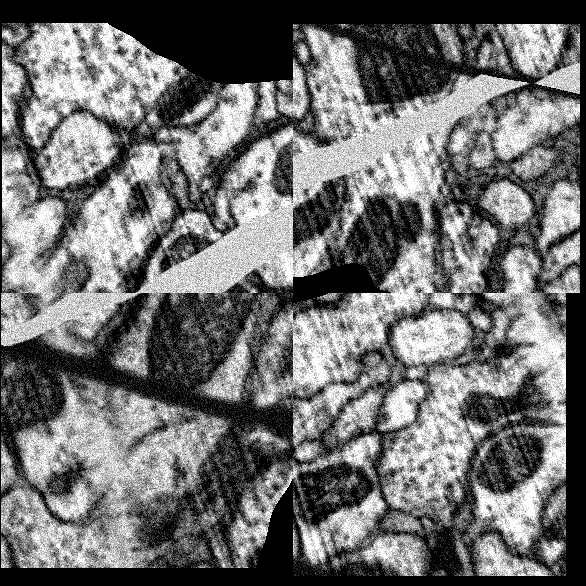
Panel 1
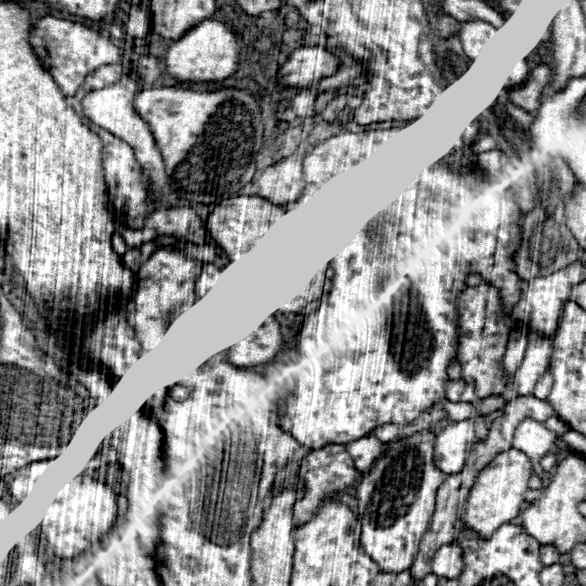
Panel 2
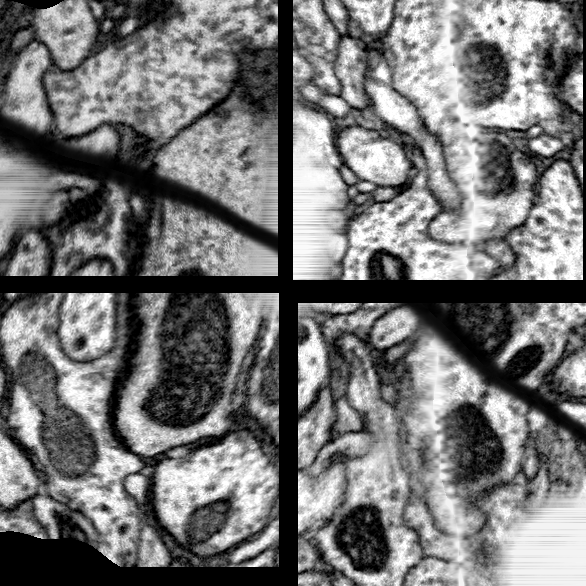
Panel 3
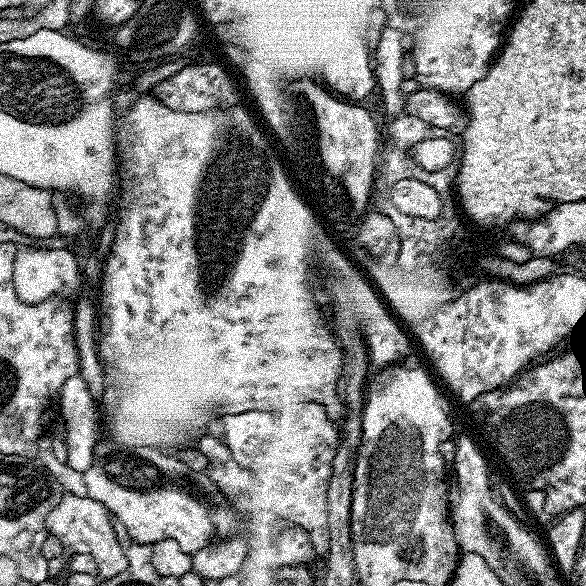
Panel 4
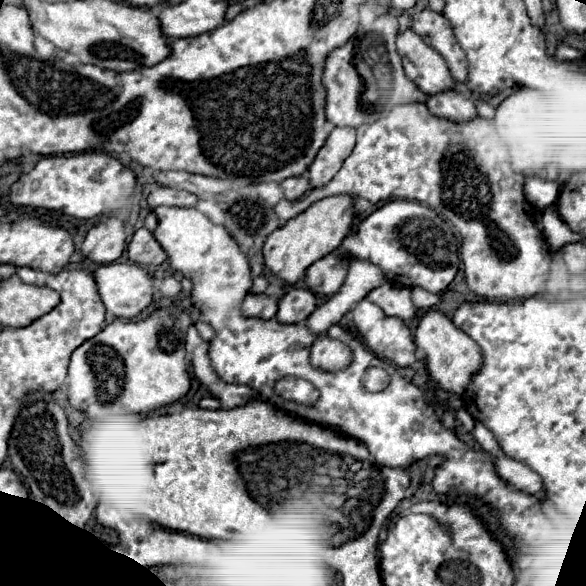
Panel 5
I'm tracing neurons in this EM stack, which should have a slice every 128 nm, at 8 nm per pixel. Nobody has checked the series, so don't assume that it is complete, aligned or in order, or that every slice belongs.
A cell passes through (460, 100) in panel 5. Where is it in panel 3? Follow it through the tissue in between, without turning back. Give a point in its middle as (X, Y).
(394, 110)

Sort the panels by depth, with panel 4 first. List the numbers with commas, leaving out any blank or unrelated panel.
4, 2, 3, 1, 5

